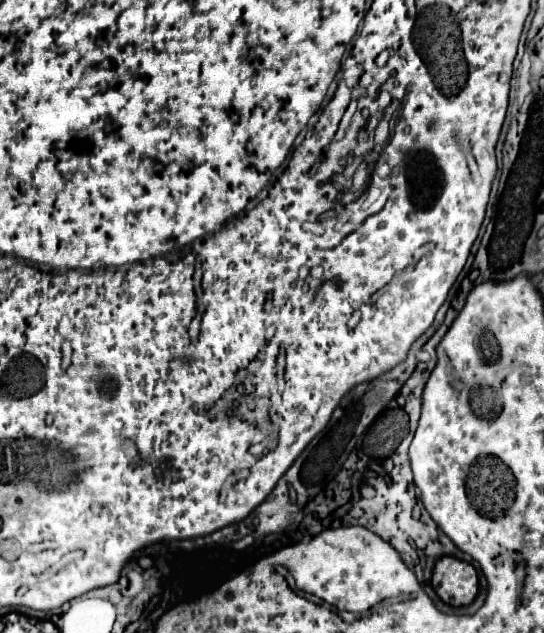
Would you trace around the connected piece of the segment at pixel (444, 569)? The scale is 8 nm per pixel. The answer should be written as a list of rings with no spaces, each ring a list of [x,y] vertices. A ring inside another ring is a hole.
[[[444,556],[434,568],[432,586],[442,602],[454,608],[468,606],[478,596],[478,572],[468,562]]]

